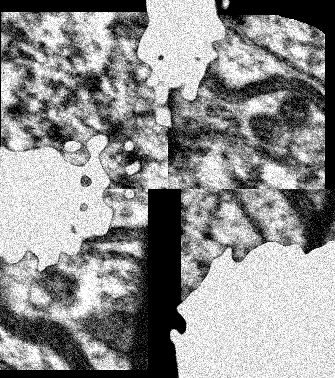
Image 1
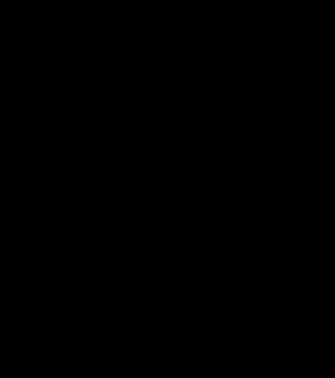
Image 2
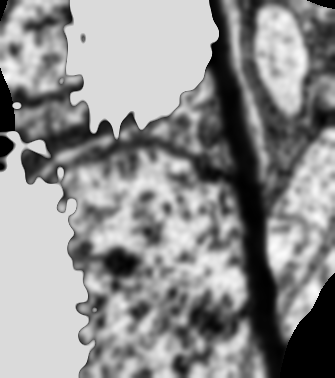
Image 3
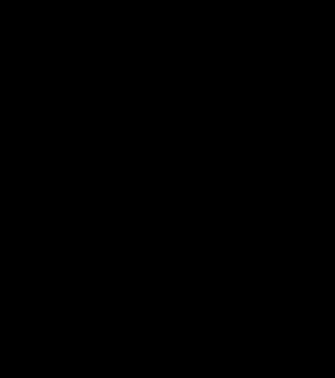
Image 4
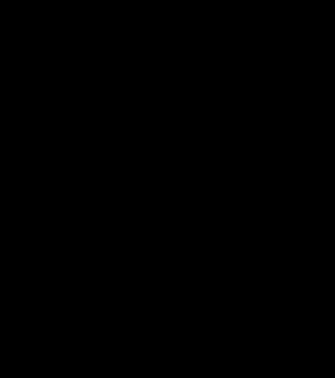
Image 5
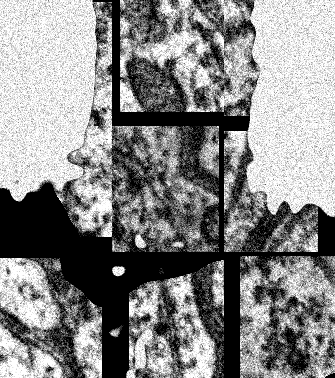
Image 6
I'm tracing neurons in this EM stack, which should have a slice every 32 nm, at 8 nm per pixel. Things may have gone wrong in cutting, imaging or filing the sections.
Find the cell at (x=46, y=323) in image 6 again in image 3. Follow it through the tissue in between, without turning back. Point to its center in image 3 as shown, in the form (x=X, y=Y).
(x=278, y=51)

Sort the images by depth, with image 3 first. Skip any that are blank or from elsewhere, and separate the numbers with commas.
3, 1, 6

